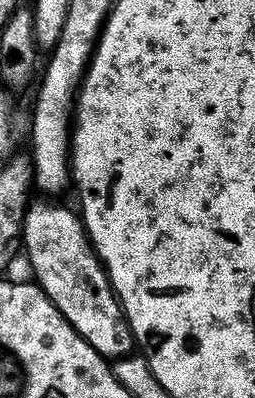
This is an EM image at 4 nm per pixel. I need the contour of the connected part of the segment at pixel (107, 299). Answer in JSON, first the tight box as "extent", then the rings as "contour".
{"extent":[22,201,134,362],"contour":[[[32,201],[24,216],[22,247],[25,255],[27,254],[29,258],[37,287],[44,290],[49,301],[59,310],[59,314],[63,314],[63,318],[67,318],[69,325],[99,355],[113,362],[134,351],[133,331],[129,328],[125,312],[121,309],[121,303],[117,301],[117,295],[109,281],[109,274],[89,241],[84,221],[74,209],[71,211],[59,204]]]}

